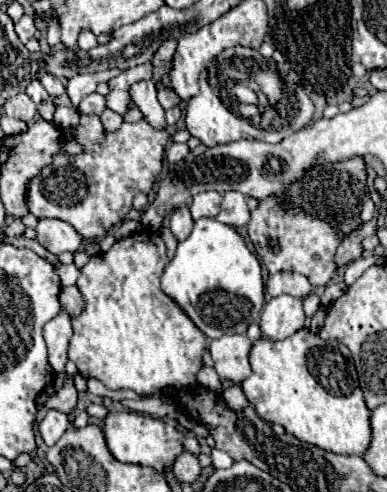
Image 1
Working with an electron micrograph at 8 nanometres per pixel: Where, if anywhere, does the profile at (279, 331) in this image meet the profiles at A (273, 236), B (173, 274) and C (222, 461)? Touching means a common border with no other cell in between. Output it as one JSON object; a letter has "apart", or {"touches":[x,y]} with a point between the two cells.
{"A":"apart","B":{"touches":[260,312]},"C":"apart"}

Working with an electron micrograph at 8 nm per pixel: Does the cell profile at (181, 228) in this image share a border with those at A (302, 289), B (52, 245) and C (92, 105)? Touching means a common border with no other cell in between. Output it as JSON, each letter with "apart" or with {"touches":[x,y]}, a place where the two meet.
{"A":"apart","B":"apart","C":"apart"}

